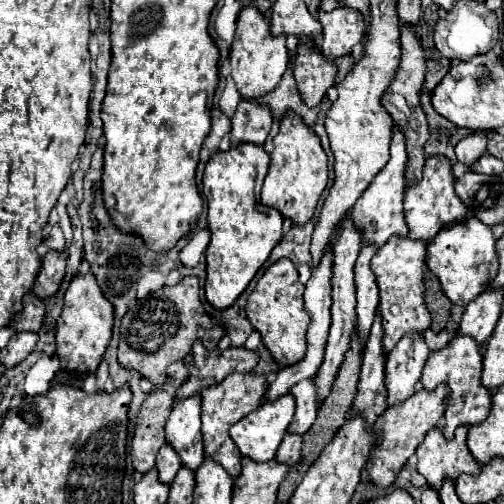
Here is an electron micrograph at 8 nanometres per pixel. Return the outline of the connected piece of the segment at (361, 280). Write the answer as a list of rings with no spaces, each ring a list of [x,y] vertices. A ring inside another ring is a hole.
[[[369,244],[369,248],[363,248],[359,252],[357,264],[355,264],[355,286],[357,286],[357,328],[361,336],[361,344],[365,344],[369,328],[373,324],[377,306],[379,306],[379,288],[377,278],[371,270],[371,258],[375,256],[377,248]]]

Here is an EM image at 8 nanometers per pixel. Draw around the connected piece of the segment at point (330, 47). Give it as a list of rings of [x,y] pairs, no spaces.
[[[335,8],[331,12],[319,12],[319,22],[325,34],[321,52],[329,58],[337,58],[351,52],[351,48],[363,40],[367,28],[363,22],[363,14],[353,8]]]

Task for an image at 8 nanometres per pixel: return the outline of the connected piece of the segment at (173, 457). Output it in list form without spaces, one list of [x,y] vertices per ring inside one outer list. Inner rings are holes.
[[[165,444],[165,446],[161,446],[161,450],[157,454],[155,466],[159,470],[161,482],[171,482],[183,464],[181,464],[181,458],[177,456],[177,452],[173,452],[173,448],[169,448],[169,444]]]

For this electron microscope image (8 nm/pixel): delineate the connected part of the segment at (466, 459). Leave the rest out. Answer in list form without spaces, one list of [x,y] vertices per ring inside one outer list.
[[[467,426],[455,430],[453,440],[445,440],[441,428],[431,428],[425,440],[417,446],[417,470],[427,478],[427,484],[435,490],[441,488],[443,480],[457,478],[461,474],[479,476],[481,464],[473,458],[467,448]]]

